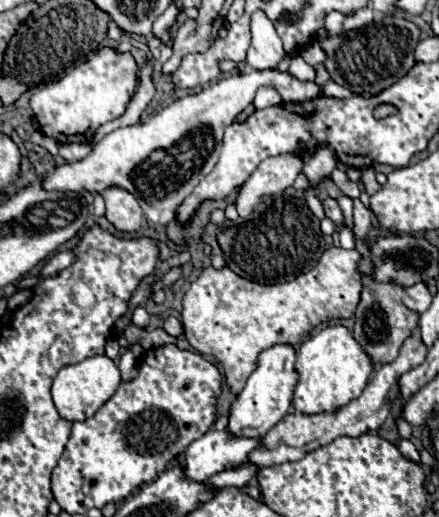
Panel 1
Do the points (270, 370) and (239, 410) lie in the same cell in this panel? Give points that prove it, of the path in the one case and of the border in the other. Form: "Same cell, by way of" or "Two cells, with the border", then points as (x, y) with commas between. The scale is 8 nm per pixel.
Same cell, by way of (251, 385)

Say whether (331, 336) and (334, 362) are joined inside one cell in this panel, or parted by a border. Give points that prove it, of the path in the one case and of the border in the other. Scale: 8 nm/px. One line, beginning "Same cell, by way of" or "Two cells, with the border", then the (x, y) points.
Same cell, by way of (323, 339), (330, 362)

